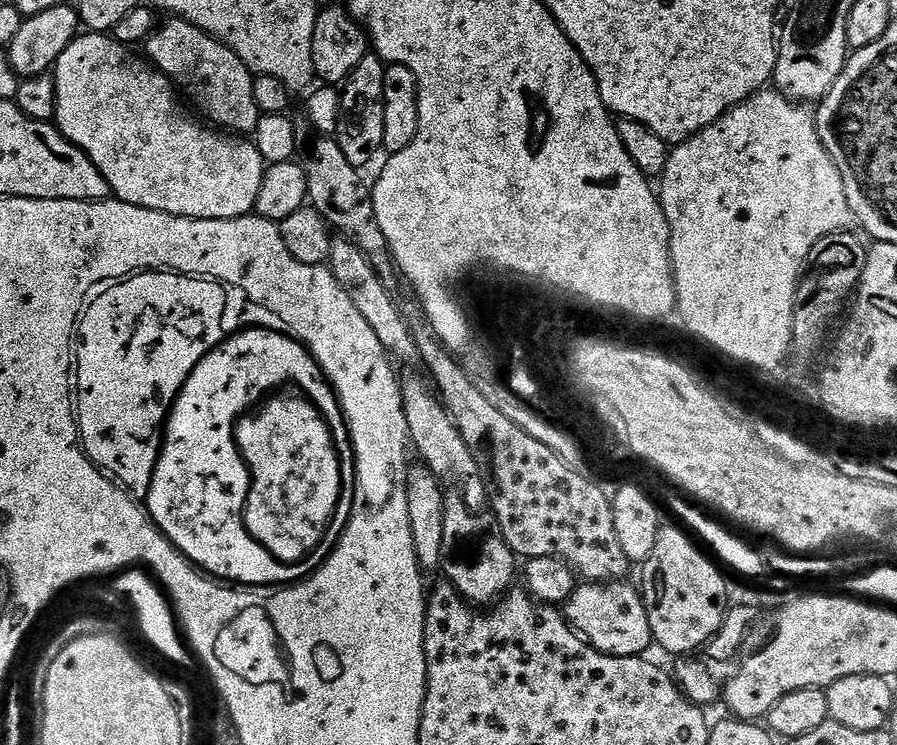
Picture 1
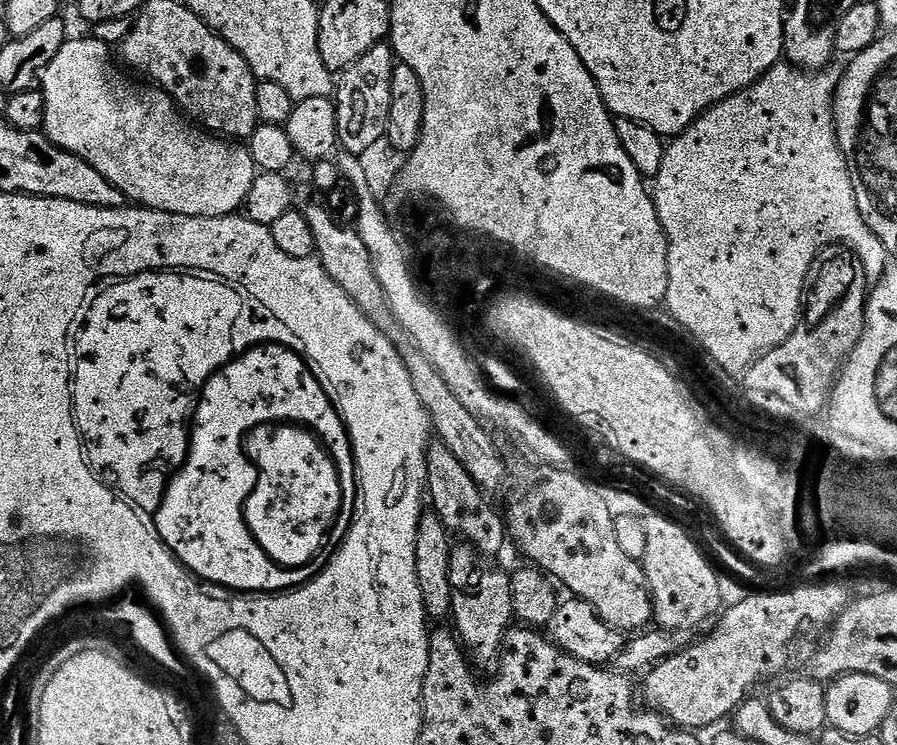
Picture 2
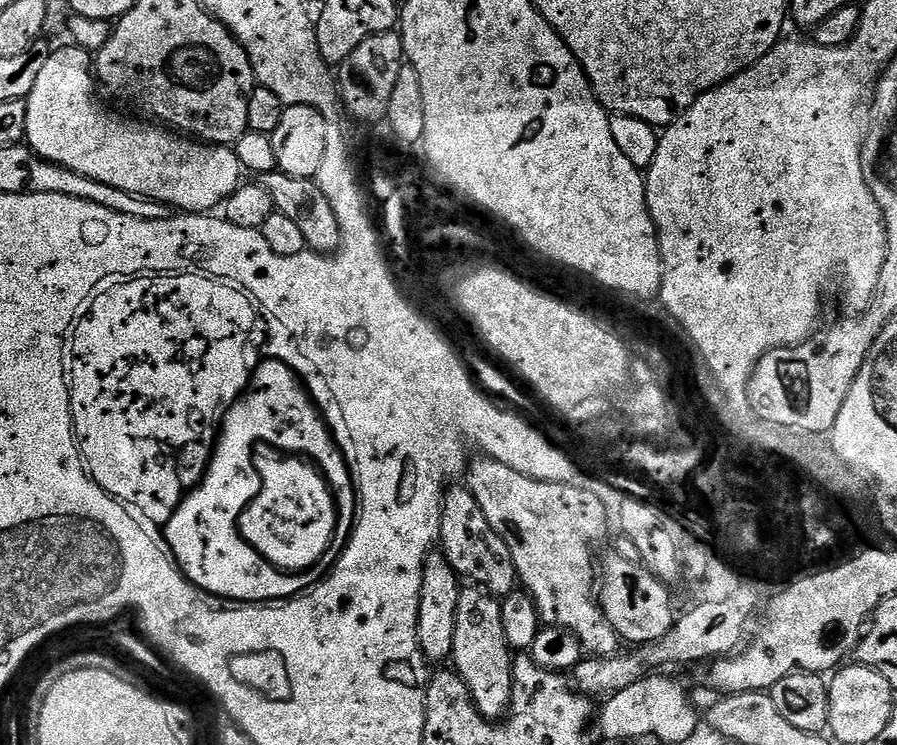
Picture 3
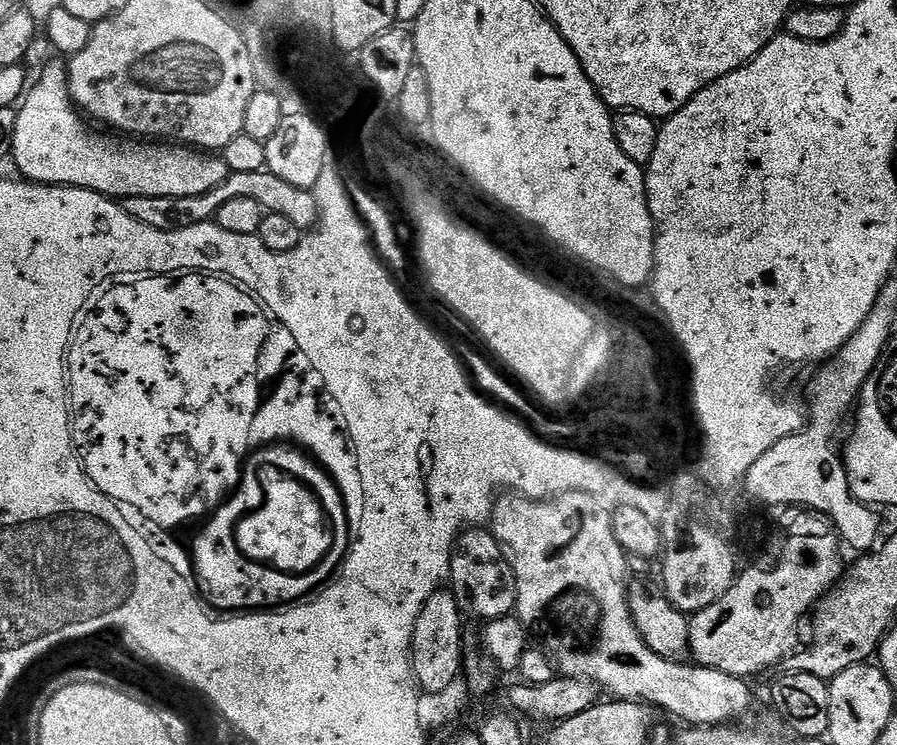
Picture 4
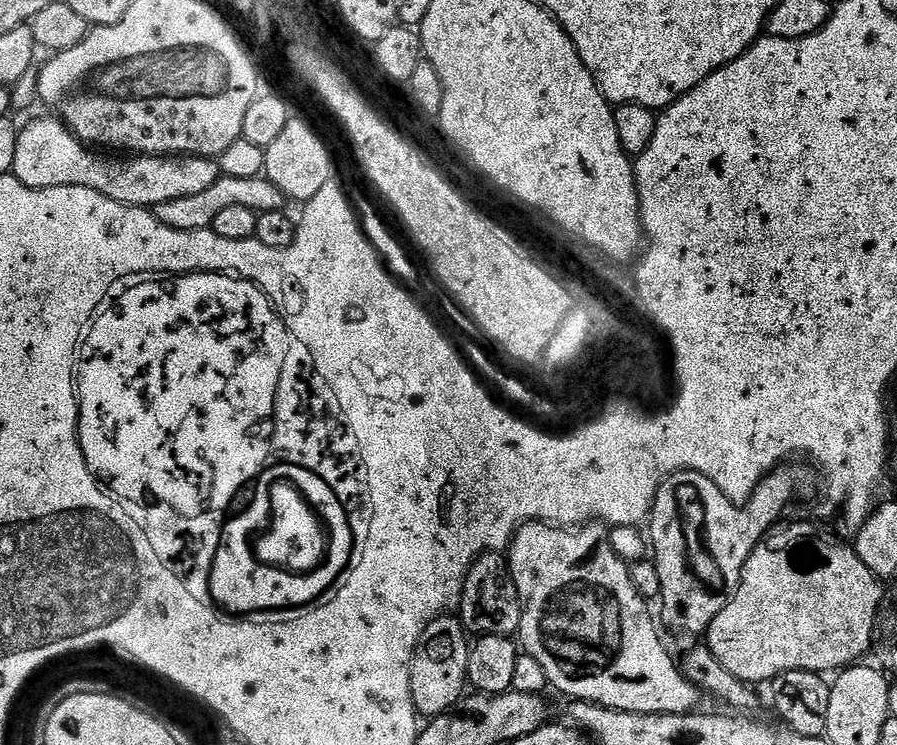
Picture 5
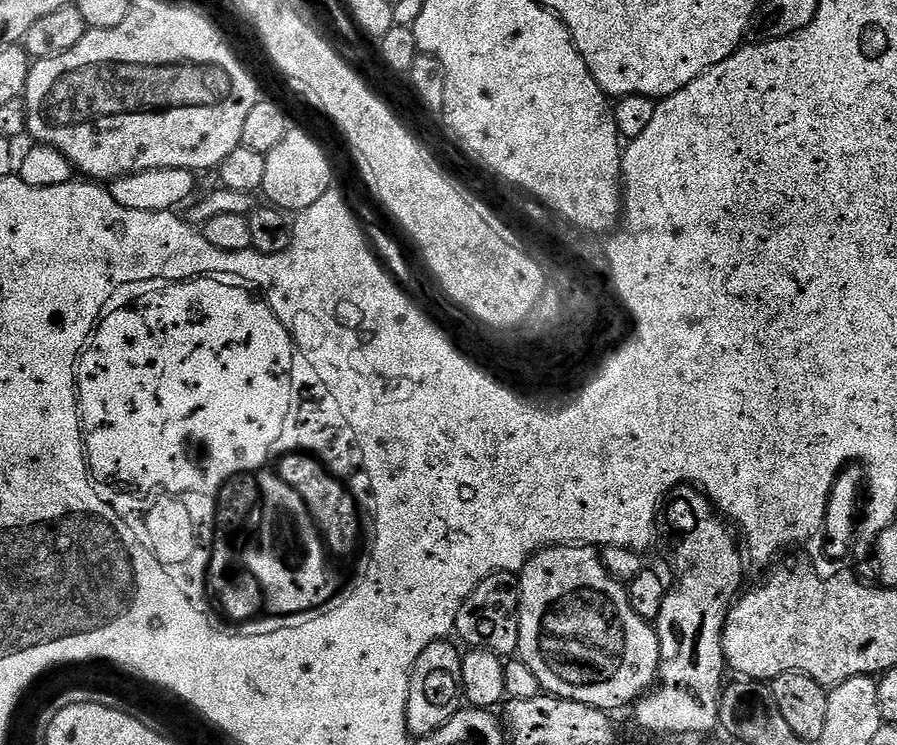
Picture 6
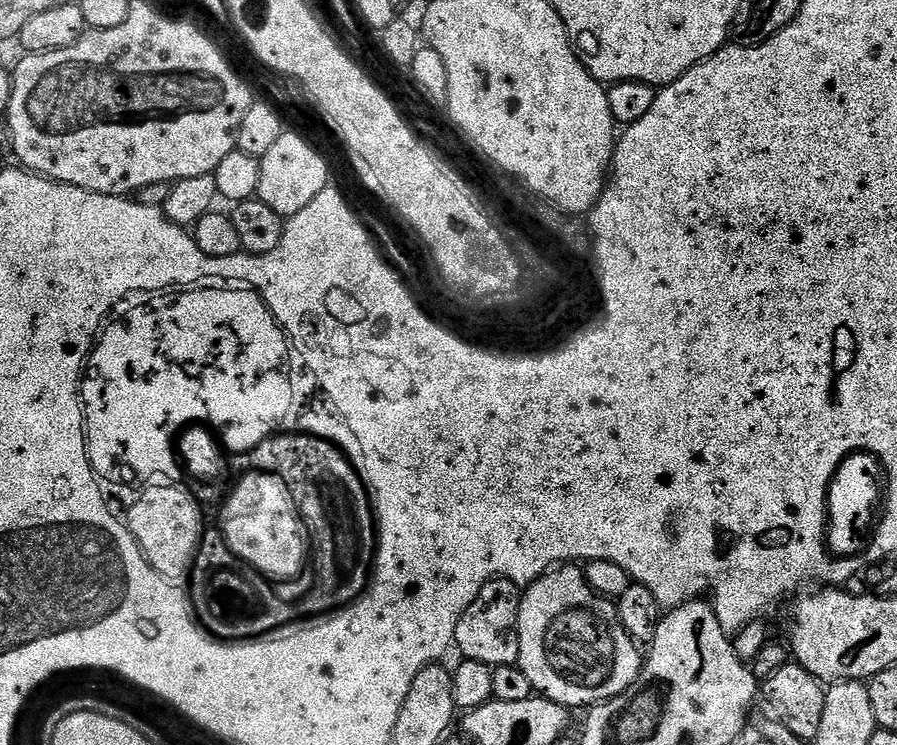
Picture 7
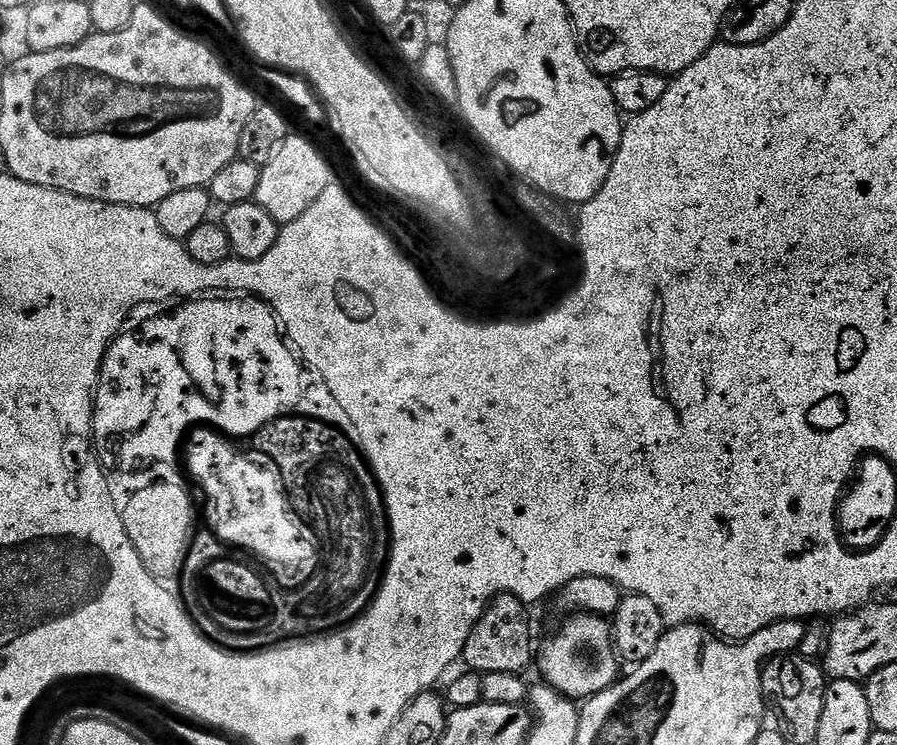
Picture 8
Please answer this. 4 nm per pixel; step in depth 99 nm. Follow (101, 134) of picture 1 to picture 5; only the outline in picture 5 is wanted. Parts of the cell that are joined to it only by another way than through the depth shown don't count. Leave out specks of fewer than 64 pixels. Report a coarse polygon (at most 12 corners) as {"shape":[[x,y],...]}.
{"shape":[[64,121],[18,131],[11,175],[155,209],[214,186],[207,156],[111,160]]}

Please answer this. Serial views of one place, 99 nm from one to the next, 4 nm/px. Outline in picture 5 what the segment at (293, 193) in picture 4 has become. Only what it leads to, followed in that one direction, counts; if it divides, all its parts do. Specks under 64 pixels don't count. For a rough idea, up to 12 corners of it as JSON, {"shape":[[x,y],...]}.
{"shape":[[263,174],[230,178],[154,211],[170,230],[211,228],[226,206],[279,212],[284,195]]}

